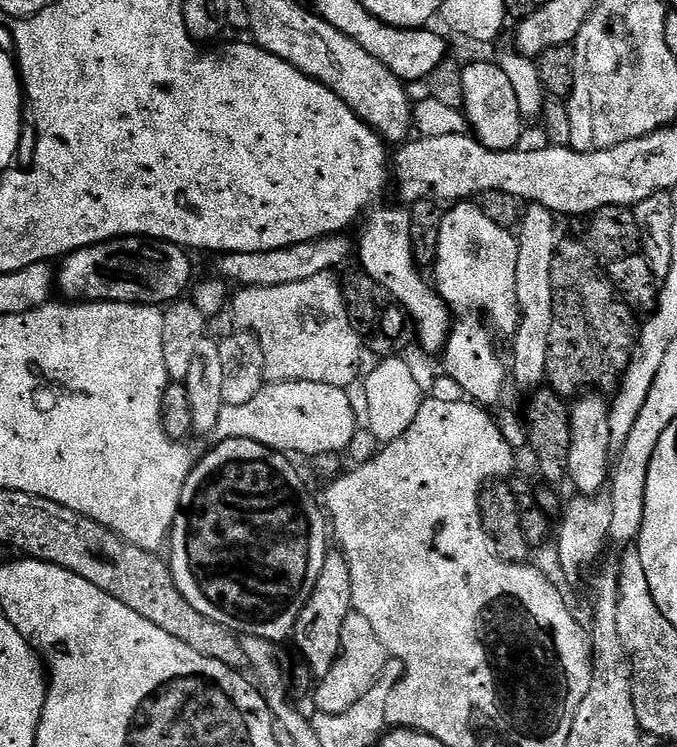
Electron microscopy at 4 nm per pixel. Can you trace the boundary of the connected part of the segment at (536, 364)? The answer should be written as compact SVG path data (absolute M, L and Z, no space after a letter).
M529 203L523 209L522 219L518 225L518 262L516 263L516 301L520 315L516 328L516 337L512 340L512 364L510 360L510 376L516 379L520 388L532 388L536 390L545 383L548 371L548 351L550 350L550 338L556 328L556 295L550 282L550 265L554 262L554 250L558 243L556 236L557 217L550 210L546 210L541 204Z

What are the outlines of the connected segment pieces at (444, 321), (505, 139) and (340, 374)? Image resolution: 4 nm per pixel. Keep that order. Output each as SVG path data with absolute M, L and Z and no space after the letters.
M384 208L369 218L368 225L360 236L360 244L358 240L358 260L360 256L360 264L364 267L361 268L363 275L374 278L374 282L381 284L393 301L418 325L418 344L420 340L426 351L440 354L453 335L454 317L435 287L420 277L422 272L414 258L410 242L410 218L407 211L400 208Z
M476 60L473 64L463 65L462 90L464 91L464 107L462 109L468 118L471 131L482 146L486 146L491 152L510 152L521 143L522 133L526 127L526 121L518 110L518 98L514 95L514 86L510 86L510 78L506 78L506 70L502 70L499 63L488 60Z
M327 272L306 278L306 282L290 282L290 286L240 288L237 296L235 293L231 297L230 312L232 308L235 327L254 333L262 342L267 383L297 380L351 389L356 380L358 333L348 317L341 281L336 278Z

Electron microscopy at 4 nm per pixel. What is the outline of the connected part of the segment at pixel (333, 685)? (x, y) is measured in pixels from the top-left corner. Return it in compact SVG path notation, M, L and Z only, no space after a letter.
M356 611L351 612L342 625L342 646L338 658L330 674L319 677L315 685L315 711L322 714L342 714L345 710L350 710L350 706L355 706L370 691L370 686L378 682L389 659L388 652L382 646L378 634L374 634L374 626L370 626L370 621L362 618L362 614Z

